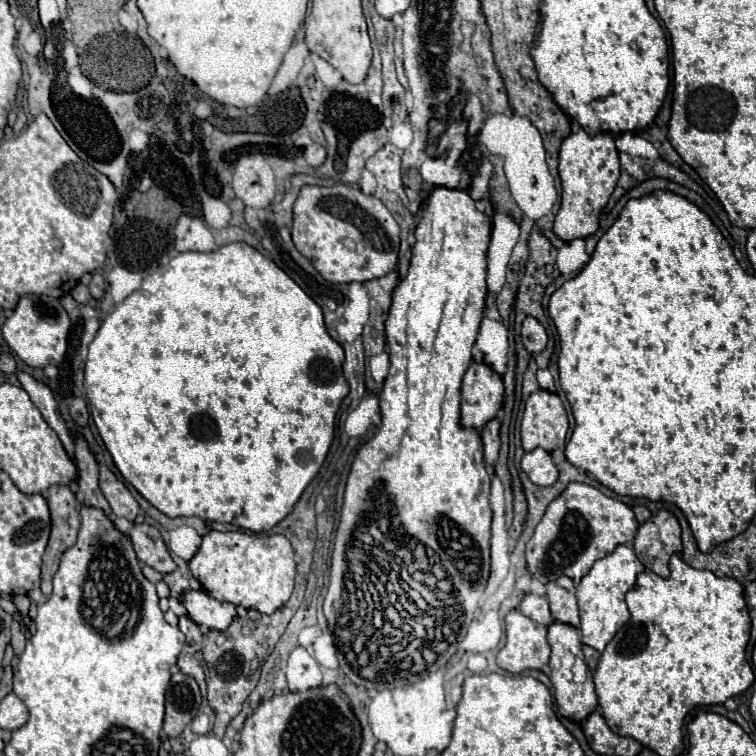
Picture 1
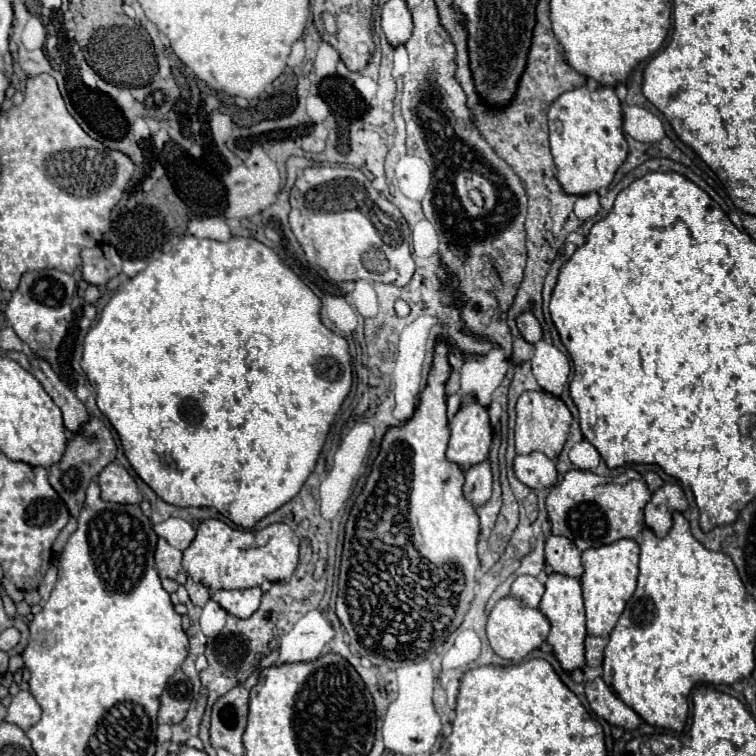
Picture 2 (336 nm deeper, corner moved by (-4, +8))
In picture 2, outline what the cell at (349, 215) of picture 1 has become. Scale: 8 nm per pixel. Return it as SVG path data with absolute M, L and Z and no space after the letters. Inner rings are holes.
M312 166L304 168L304 172L298 176L292 192L290 192L290 228L300 242L306 260L310 264L316 264L326 270L330 280L334 282L346 282L346 280L368 280L368 282L384 282L394 284L398 288L406 286L416 270L416 264L410 254L410 230L408 222L400 214L400 210L388 202L372 182L358 170L358 168L346 168L346 166ZM368 252L382 254L384 260L380 260L380 272L378 268L370 266L366 258Z

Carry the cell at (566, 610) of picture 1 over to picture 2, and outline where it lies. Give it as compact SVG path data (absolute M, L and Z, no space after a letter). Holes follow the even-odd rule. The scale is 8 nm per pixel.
M548 536L546 540L546 562L554 568L554 572L580 578L582 576L582 562L580 550L572 540L566 536Z

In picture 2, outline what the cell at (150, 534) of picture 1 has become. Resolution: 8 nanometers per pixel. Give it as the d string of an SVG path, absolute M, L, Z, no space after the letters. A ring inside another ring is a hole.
M164 538L158 540L156 570L158 570L160 578L172 578L178 584L184 584L188 580L188 576L182 568L182 552L178 548L172 548Z

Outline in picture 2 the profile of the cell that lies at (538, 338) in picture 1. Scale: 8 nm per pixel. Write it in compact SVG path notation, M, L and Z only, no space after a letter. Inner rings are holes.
M522 312L518 318L516 318L516 326L522 334L522 338L530 344L536 344L540 338L542 338L542 328L540 328L540 322L534 318L532 312Z

